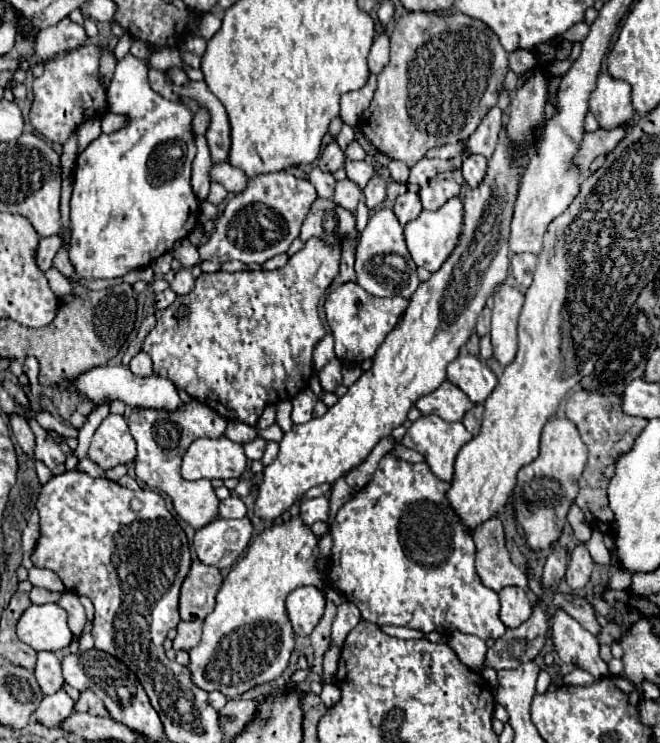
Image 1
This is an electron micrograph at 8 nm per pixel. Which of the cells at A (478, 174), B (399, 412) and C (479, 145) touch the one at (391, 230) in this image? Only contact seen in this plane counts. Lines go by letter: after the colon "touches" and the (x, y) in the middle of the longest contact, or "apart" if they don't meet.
A: apart
B: touches (415, 291)
C: apart

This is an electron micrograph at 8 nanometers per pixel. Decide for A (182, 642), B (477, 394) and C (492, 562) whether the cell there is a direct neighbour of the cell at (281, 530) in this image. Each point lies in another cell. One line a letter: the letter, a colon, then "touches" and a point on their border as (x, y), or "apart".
A: touches (200, 638)
B: apart
C: apart

